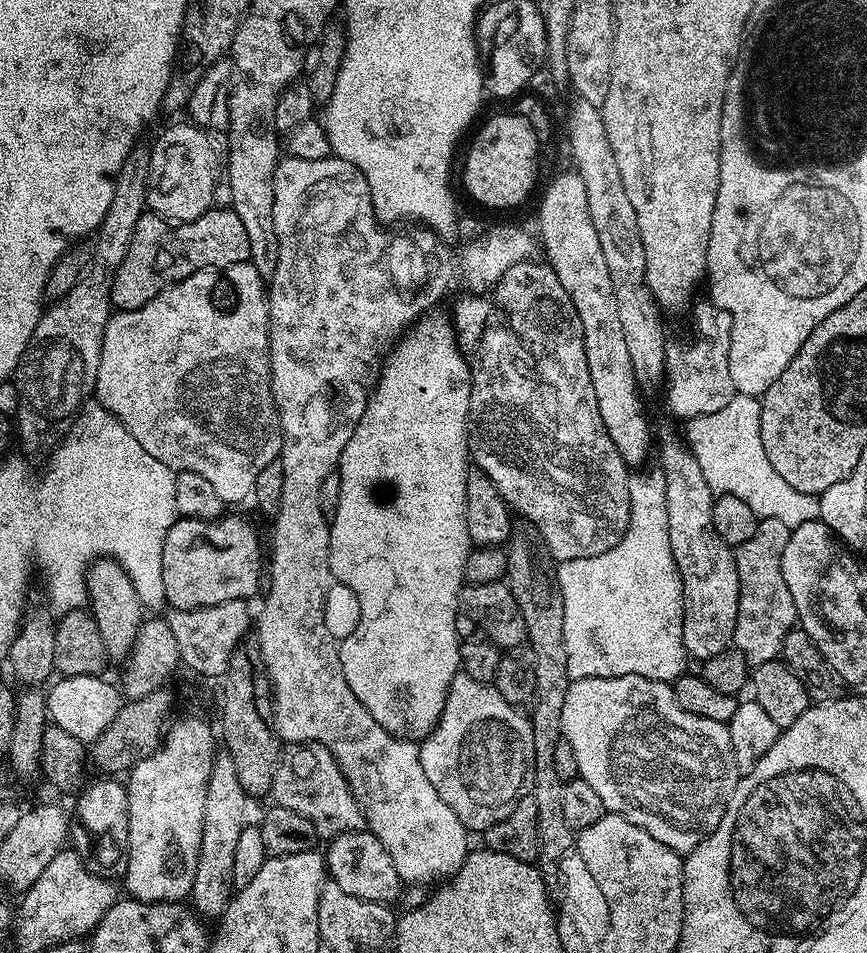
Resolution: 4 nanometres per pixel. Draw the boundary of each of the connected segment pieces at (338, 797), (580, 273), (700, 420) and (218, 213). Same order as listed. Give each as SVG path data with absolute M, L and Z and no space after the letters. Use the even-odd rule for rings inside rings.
M288 744L274 770L271 799L279 807L302 814L314 826L317 837L331 838L365 827L364 812L357 804L338 762L321 744Z
M567 170L561 176L556 176L548 184L548 189L544 192L544 197L540 200L540 240L544 243L544 252L548 255L546 264L552 269L553 274L562 282L562 290L570 294L570 302L574 302L574 310L578 314L578 322L582 326L582 342L586 350L586 366L590 370L590 382L594 386L594 398L598 402L598 414L602 414L602 426L610 434L610 442L618 446L618 454L622 454L625 464L635 466L640 463L648 454L648 443L651 442L652 436L648 433L648 420L644 417L644 408L640 405L640 396L636 393L638 381L634 374L634 366L630 366L630 354L626 347L626 337L622 331L622 325L618 318L618 302L614 299L614 282L610 282L610 270L606 270L606 257L602 255L602 246L598 242L598 233L594 230L594 222L590 222L590 206L586 206L586 185L582 183L582 178L575 170Z
M739 394L732 396L730 402L722 406L722 410L714 410L714 414L702 414L698 418L687 421L683 427L684 436L688 439L686 447L698 462L702 470L702 478L706 480L712 493L742 498L742 502L746 502L746 506L750 506L750 510L754 510L758 518L778 518L778 522L786 522L786 526L790 529L819 517L819 499L794 490L794 486L790 486L790 482L783 480L778 475L778 470L770 466L770 458L766 458L766 446L762 446L760 400L757 397Z
M213 206L192 223L175 226L163 216L157 216L151 210L145 211L138 218L138 226L134 226L126 258L122 258L122 266L118 266L112 283L113 309L121 312L138 310L146 306L150 298L198 270L229 268L249 261L250 241L246 235L246 226L242 226L242 218L238 218L231 207Z

